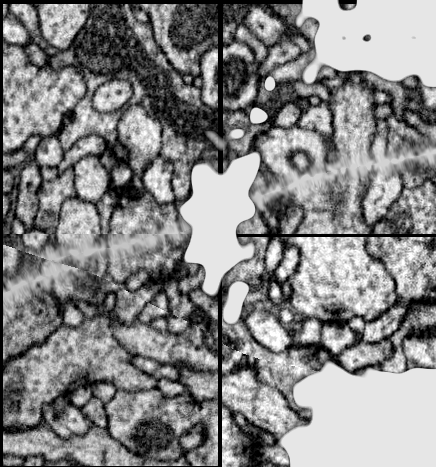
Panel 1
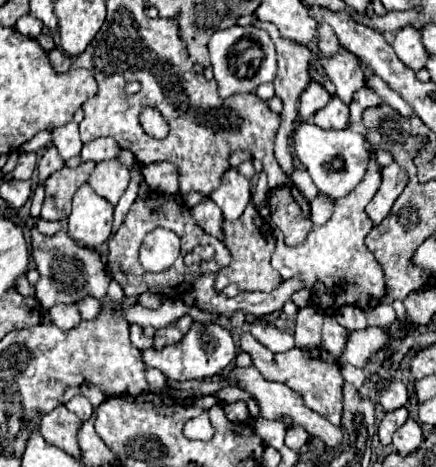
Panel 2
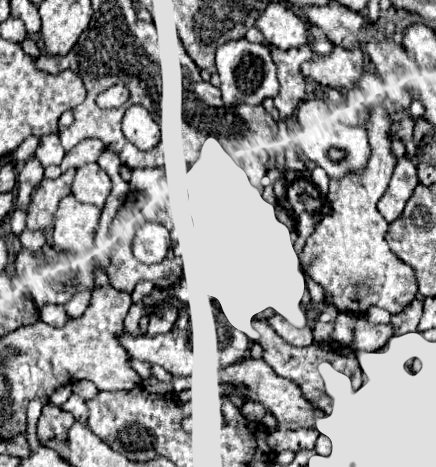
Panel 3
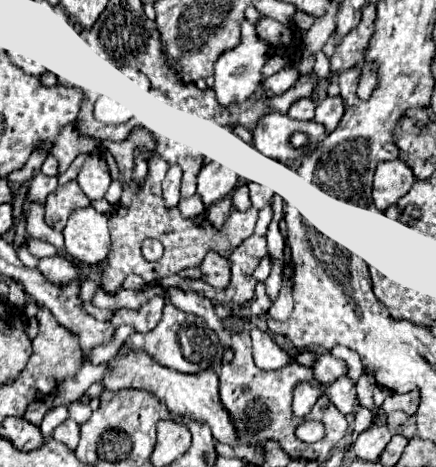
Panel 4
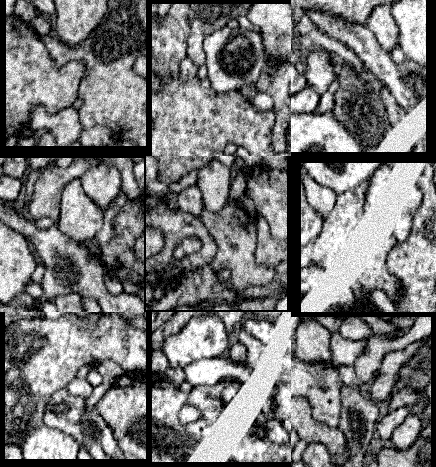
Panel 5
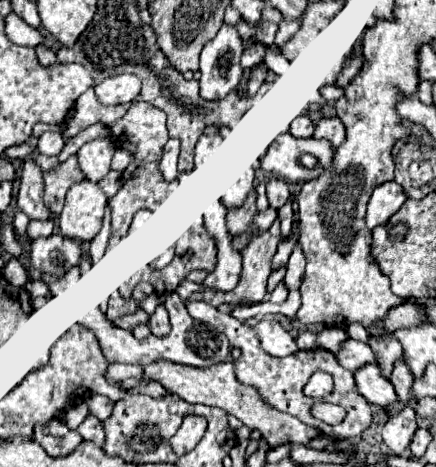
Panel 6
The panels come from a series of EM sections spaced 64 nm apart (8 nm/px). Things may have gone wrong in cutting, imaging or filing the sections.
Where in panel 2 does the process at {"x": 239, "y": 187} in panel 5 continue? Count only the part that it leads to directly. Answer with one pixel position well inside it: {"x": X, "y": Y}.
{"x": 261, "y": 193}

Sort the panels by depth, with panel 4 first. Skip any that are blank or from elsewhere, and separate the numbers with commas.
4, 6, 1, 3, 2, 5

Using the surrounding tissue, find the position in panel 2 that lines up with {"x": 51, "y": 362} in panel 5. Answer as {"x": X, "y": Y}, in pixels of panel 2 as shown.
{"x": 49, "y": 376}

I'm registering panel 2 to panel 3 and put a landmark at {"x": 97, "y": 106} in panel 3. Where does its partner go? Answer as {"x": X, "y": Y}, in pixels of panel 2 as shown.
{"x": 110, "y": 101}

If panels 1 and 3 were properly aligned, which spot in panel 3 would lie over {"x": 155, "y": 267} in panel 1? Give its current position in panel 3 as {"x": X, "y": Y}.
{"x": 157, "y": 274}

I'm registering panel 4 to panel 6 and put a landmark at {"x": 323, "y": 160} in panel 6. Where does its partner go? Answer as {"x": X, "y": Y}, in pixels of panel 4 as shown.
{"x": 324, "y": 138}

